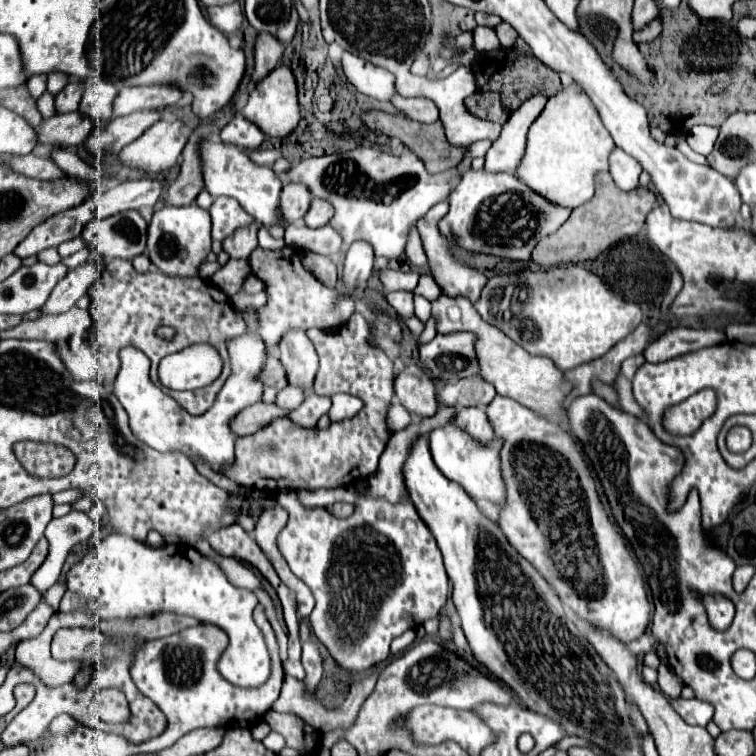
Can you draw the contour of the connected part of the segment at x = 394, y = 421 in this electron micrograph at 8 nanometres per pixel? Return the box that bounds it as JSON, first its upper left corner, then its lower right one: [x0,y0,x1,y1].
[387,398,412,431]

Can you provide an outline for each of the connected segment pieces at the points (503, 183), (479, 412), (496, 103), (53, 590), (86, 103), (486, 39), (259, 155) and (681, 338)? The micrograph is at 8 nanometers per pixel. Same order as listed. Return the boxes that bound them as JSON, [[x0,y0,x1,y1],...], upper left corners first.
[[439,168,571,262],[455,406,495,442],[465,92,509,124],[45,582,65,614],[79,78,117,124],[473,26,501,52],[249,148,283,166],[643,327,725,362]]

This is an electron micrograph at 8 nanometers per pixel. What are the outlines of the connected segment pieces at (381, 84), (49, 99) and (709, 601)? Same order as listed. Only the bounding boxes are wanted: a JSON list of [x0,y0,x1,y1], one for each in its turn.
[[343,52,397,100],[37,92,55,118],[705,596,735,630]]

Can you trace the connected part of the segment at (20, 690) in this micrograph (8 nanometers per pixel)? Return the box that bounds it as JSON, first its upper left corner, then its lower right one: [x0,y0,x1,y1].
[13,684,35,712]

